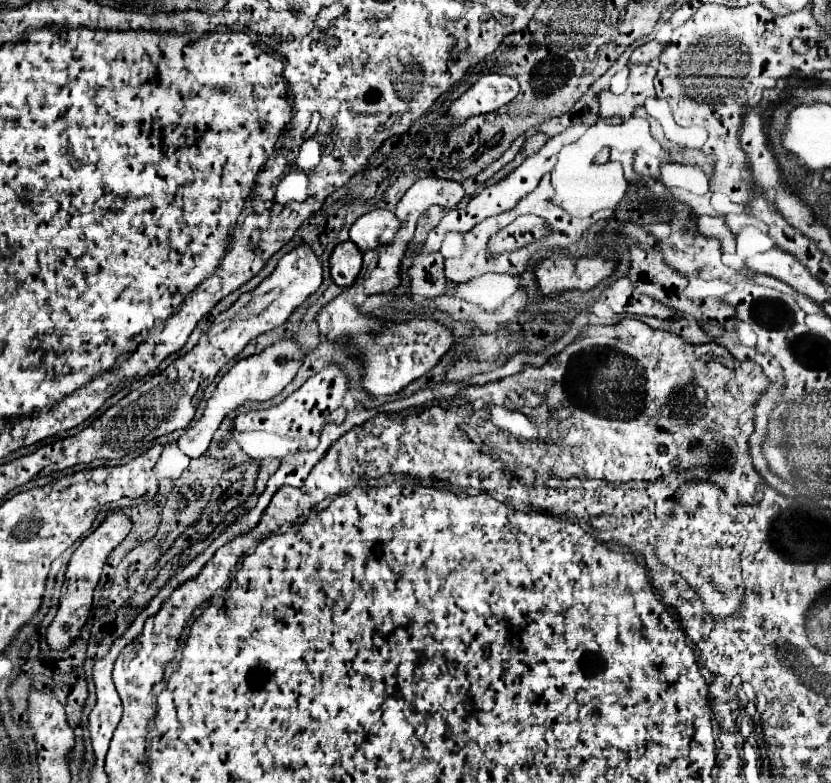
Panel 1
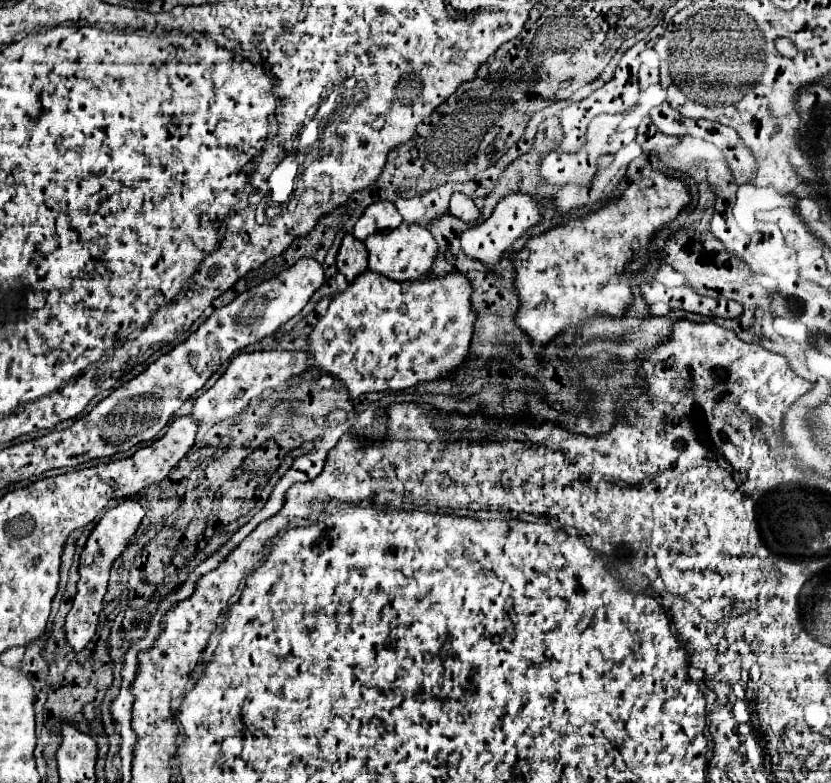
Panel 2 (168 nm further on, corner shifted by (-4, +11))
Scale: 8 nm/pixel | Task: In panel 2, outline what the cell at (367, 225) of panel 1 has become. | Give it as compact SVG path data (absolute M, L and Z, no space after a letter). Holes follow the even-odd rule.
M378 201L366 207L362 217L356 221L352 233L356 239L364 241L368 235L396 229L400 223L402 223L402 215L398 213L396 205L390 201Z

